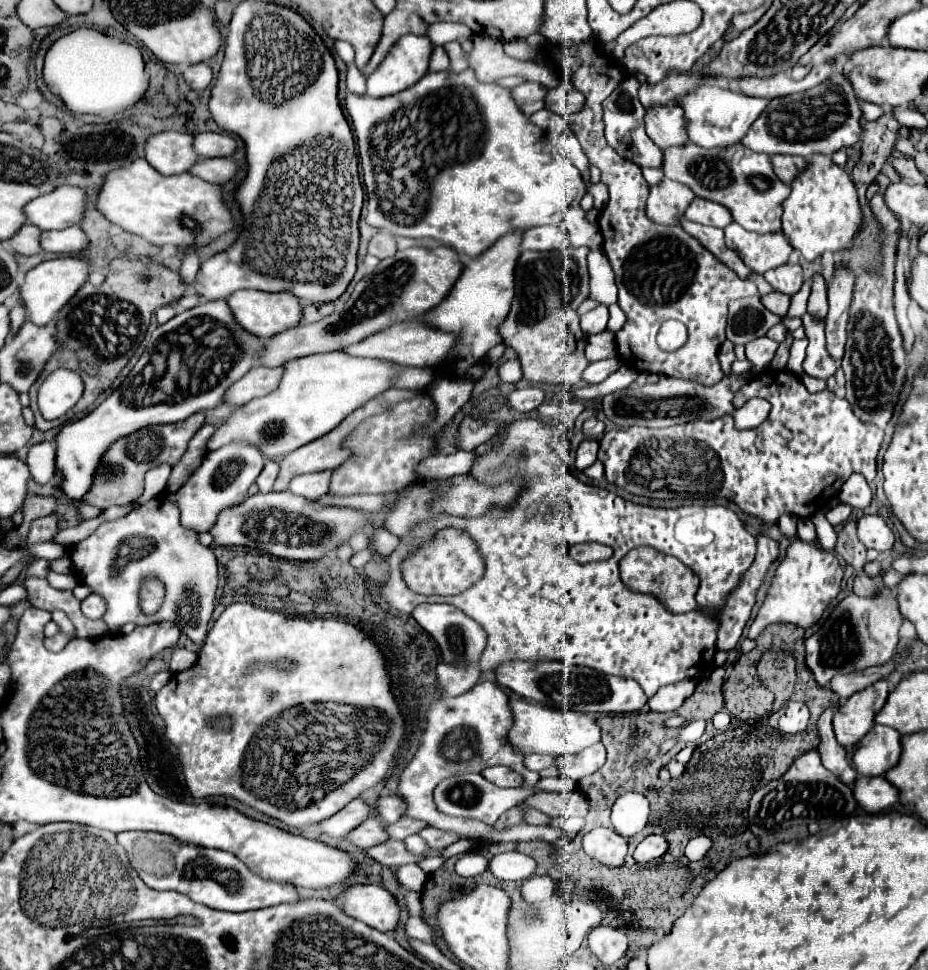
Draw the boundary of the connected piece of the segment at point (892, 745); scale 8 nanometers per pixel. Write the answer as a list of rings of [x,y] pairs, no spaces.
[[[875,725],[875,729],[871,729],[861,743],[849,749],[851,765],[859,775],[867,777],[885,775],[897,765],[899,757],[901,733],[895,733],[895,729],[889,729],[887,725]]]

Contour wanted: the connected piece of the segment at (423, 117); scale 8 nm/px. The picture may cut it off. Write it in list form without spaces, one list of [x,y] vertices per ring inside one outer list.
[[[471,69],[463,73],[429,71],[419,83],[391,97],[373,99],[369,95],[348,94],[347,111],[355,127],[359,157],[363,163],[363,181],[369,197],[369,225],[379,229],[387,227],[393,235],[401,237],[431,237],[469,257],[481,255],[511,229],[543,225],[559,227],[565,237],[565,246],[591,249],[602,246],[603,235],[597,223],[599,212],[585,212],[579,205],[587,190],[581,175],[575,175],[571,159],[557,151],[559,135],[545,133],[531,125],[529,117],[523,115],[511,99],[509,89],[497,83],[479,83]]]

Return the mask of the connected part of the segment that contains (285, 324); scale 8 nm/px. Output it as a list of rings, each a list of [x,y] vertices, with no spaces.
[[[235,291],[227,303],[233,309],[233,315],[237,323],[247,329],[249,333],[257,337],[273,337],[275,333],[281,333],[283,329],[291,329],[301,323],[303,317],[303,305],[301,301],[291,293],[265,293],[265,291]]]

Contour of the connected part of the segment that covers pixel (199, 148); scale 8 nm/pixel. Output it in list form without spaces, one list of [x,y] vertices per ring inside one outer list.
[[[199,133],[195,135],[195,151],[205,157],[231,157],[237,149],[237,141],[225,133]]]

